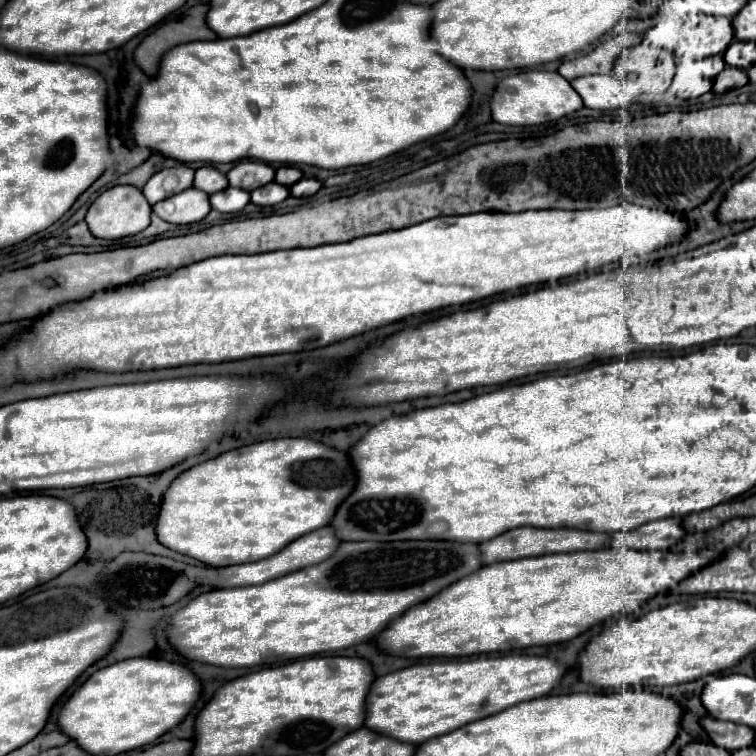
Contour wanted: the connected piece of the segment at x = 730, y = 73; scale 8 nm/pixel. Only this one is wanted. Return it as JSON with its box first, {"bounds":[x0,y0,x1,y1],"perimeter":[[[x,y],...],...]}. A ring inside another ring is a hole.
{"bounds":[713,68,749,92],"perimeter":[[[725,68],[723,72],[719,72],[715,78],[713,78],[713,92],[725,92],[729,88],[737,88],[737,86],[745,86],[749,82],[747,78],[747,72],[741,70],[741,68]]]}

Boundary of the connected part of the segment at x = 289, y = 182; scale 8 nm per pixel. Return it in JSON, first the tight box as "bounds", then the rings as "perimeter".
{"bounds":[275,166,303,188],"perimeter":[[[281,166],[279,170],[277,170],[277,174],[275,174],[275,182],[277,184],[285,184],[287,188],[289,186],[293,186],[297,180],[301,180],[303,178],[303,174],[301,174],[301,170],[299,168],[295,168],[295,166]]]}

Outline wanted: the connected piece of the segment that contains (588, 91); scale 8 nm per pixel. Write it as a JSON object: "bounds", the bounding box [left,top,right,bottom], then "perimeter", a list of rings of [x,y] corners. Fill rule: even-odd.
{"bounds":[571,76,623,110],"perimeter":[[[581,76],[571,80],[571,86],[583,98],[587,108],[611,110],[623,106],[623,82],[617,76]]]}

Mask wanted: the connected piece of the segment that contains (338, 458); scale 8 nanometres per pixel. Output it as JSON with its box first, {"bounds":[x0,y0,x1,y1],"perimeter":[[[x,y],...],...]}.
{"bounds":[157,438,355,568],"perimeter":[[[281,438],[281,440],[265,440],[265,442],[251,444],[251,446],[241,446],[241,448],[223,452],[217,458],[211,458],[207,462],[201,462],[185,472],[181,472],[177,476],[177,480],[173,480],[173,484],[169,484],[169,490],[165,490],[165,500],[161,502],[161,516],[157,518],[157,540],[165,548],[179,552],[179,554],[185,554],[189,558],[195,558],[207,566],[219,568],[219,566],[257,562],[257,560],[263,560],[267,556],[277,554],[281,548],[285,548],[289,542],[297,540],[299,536],[327,526],[331,516],[335,514],[335,508],[353,492],[353,488],[355,488],[355,472],[353,472],[353,466],[349,462],[349,456],[345,452],[337,452],[329,446],[323,446],[321,442],[315,442],[309,438]]]}

